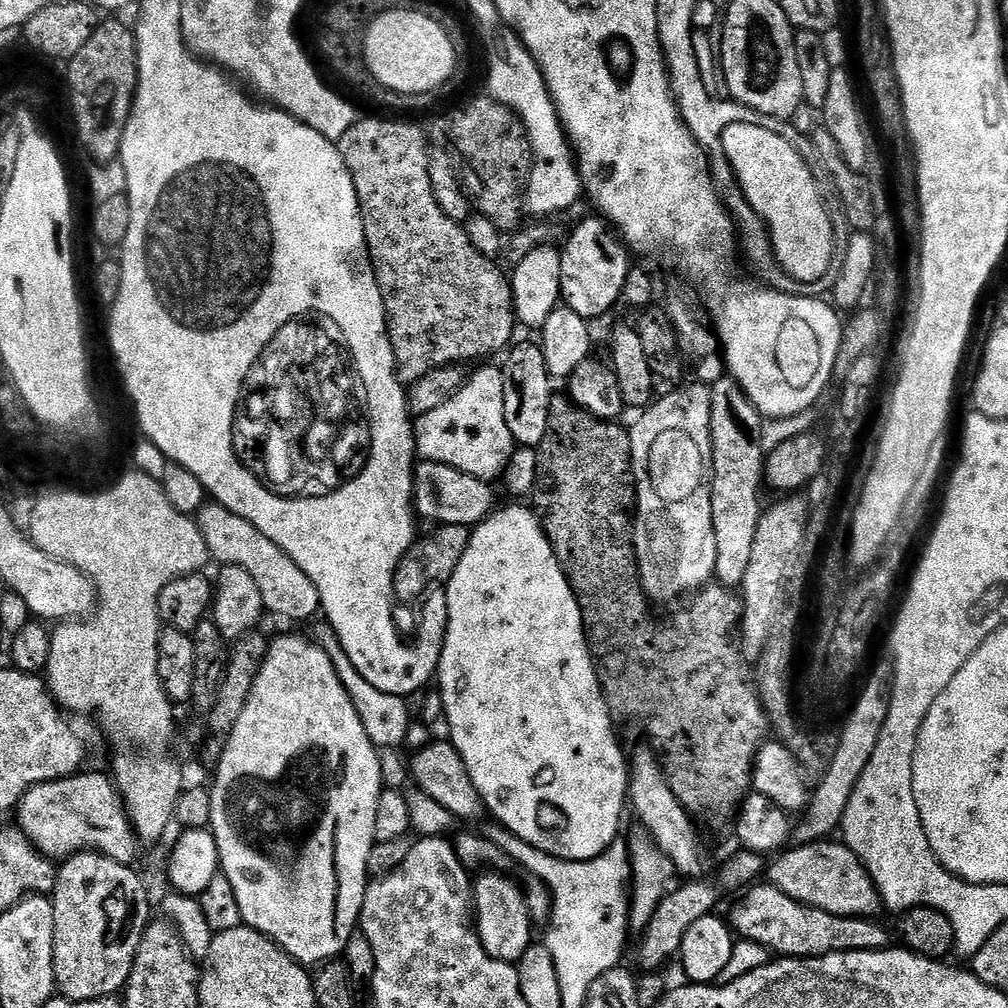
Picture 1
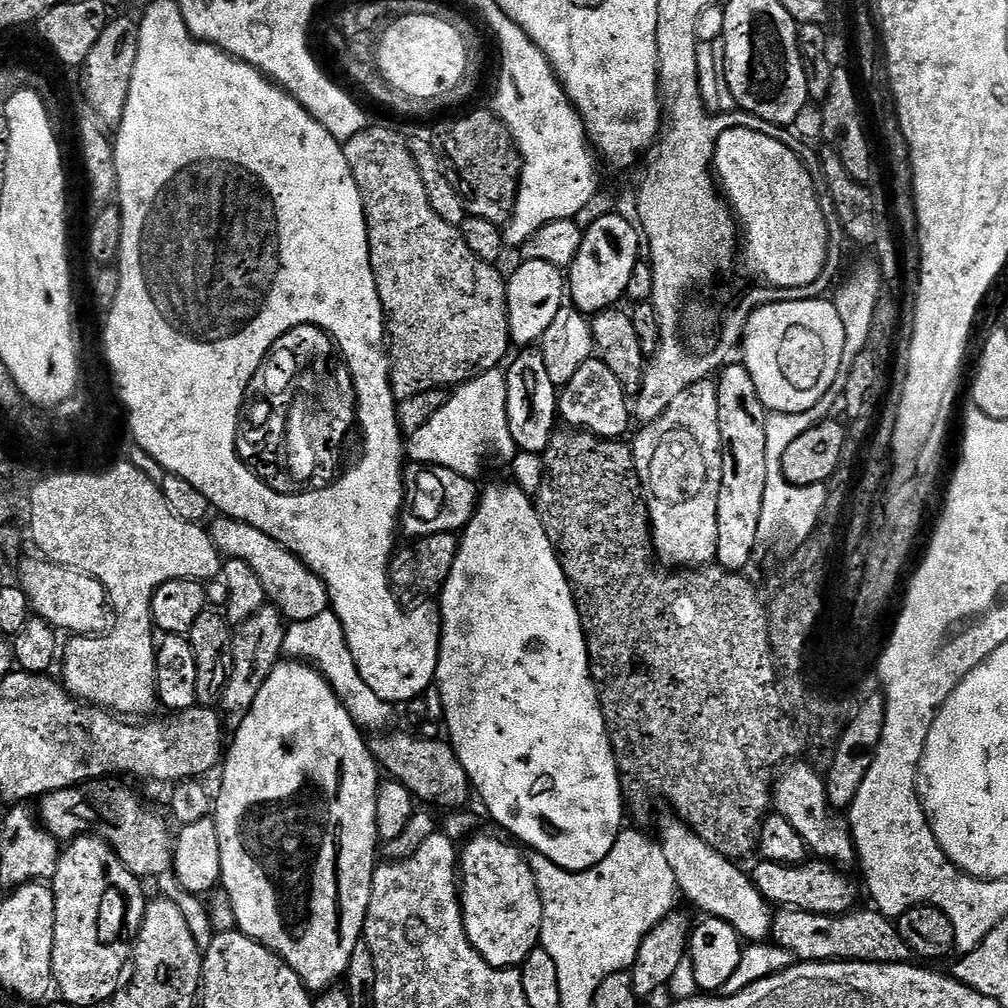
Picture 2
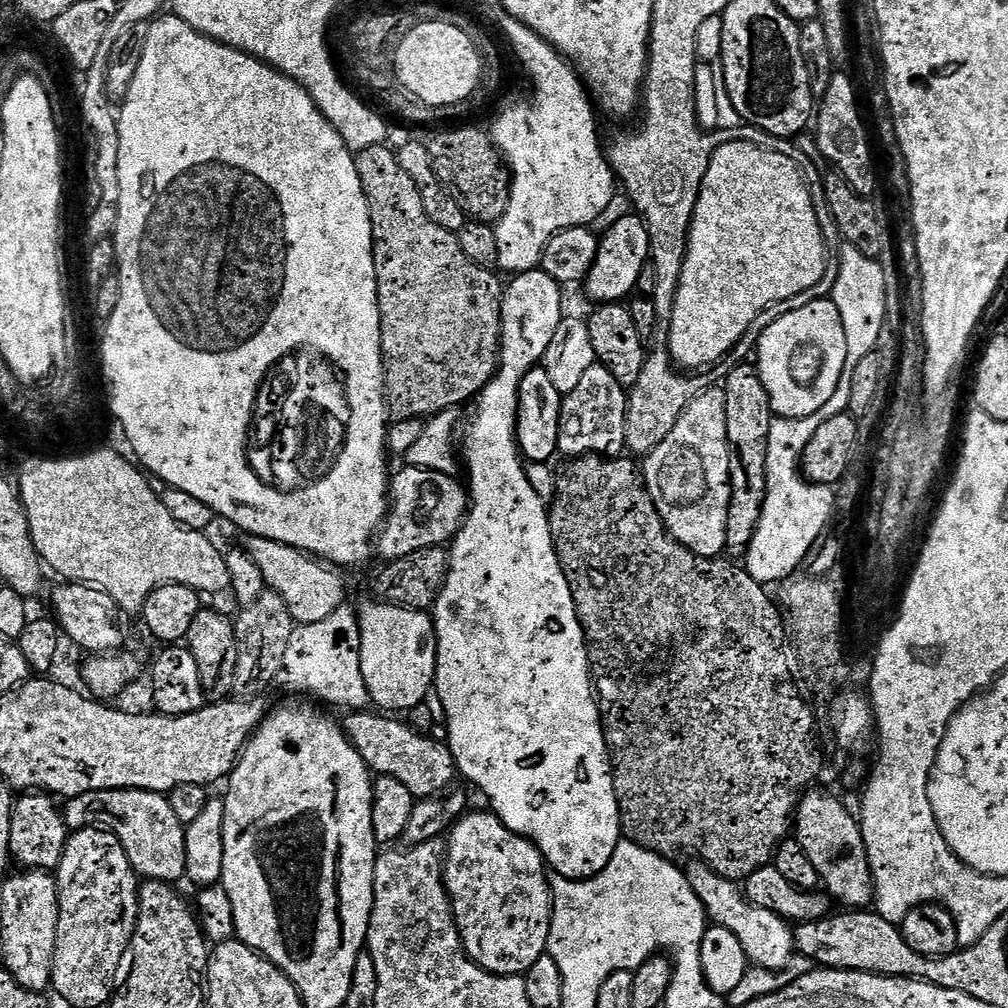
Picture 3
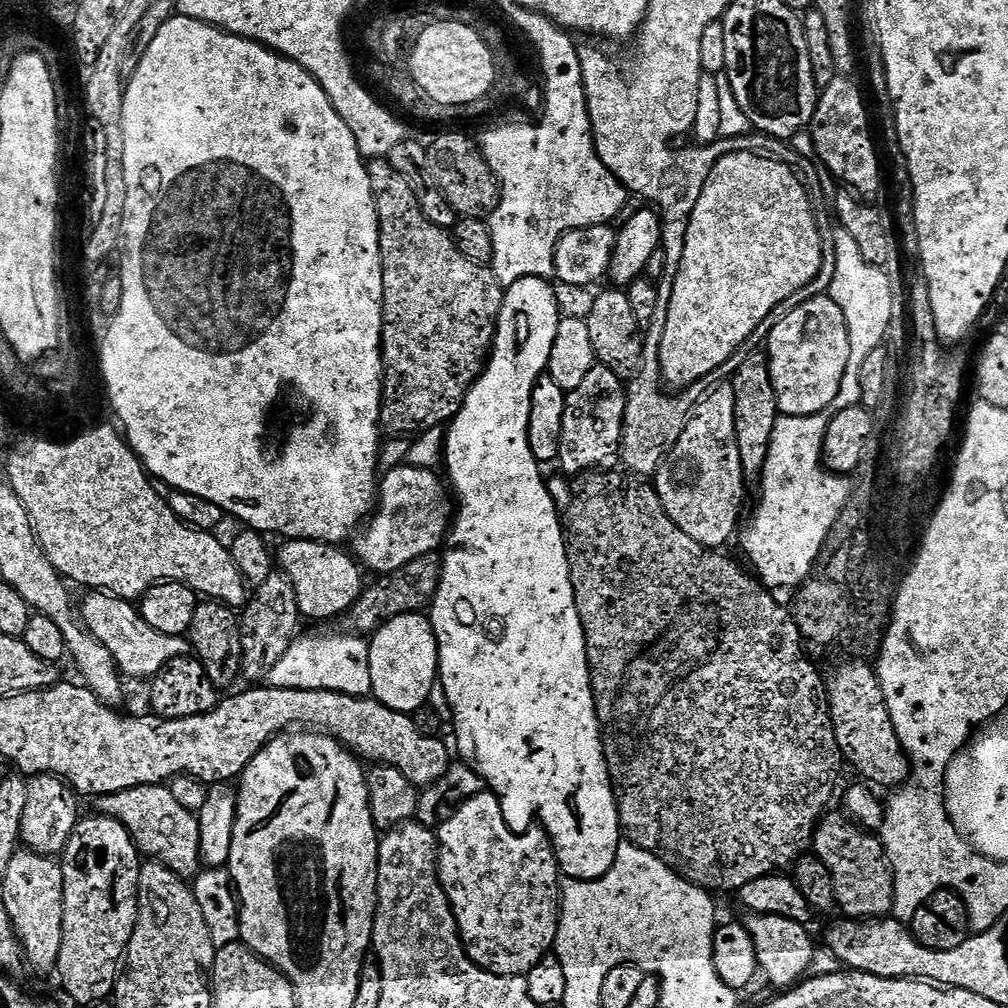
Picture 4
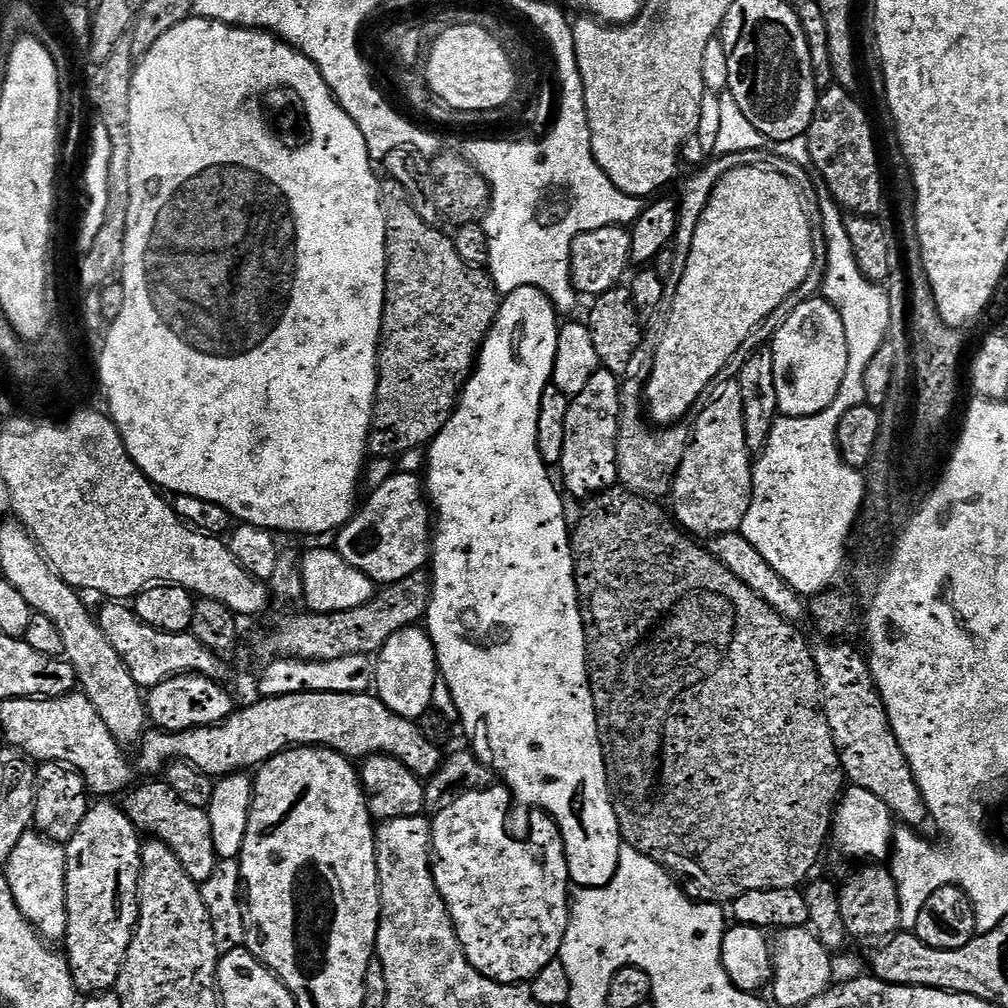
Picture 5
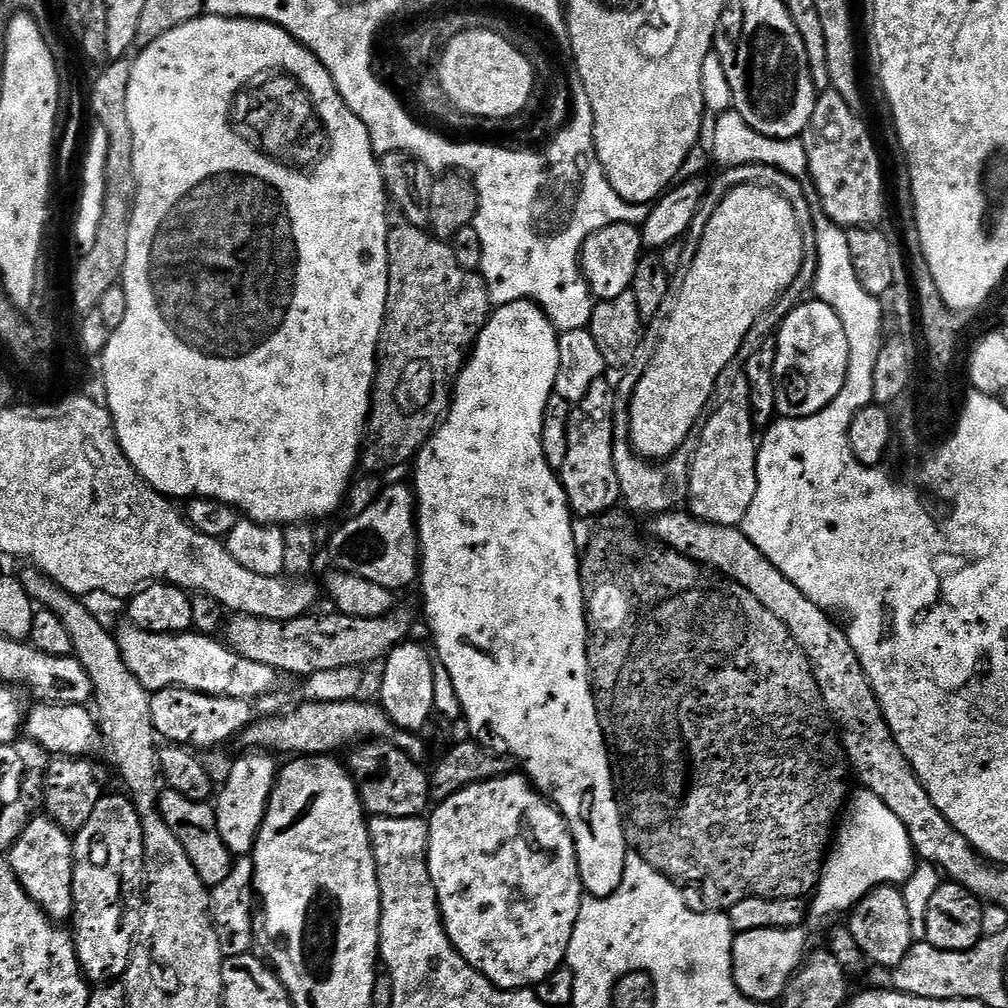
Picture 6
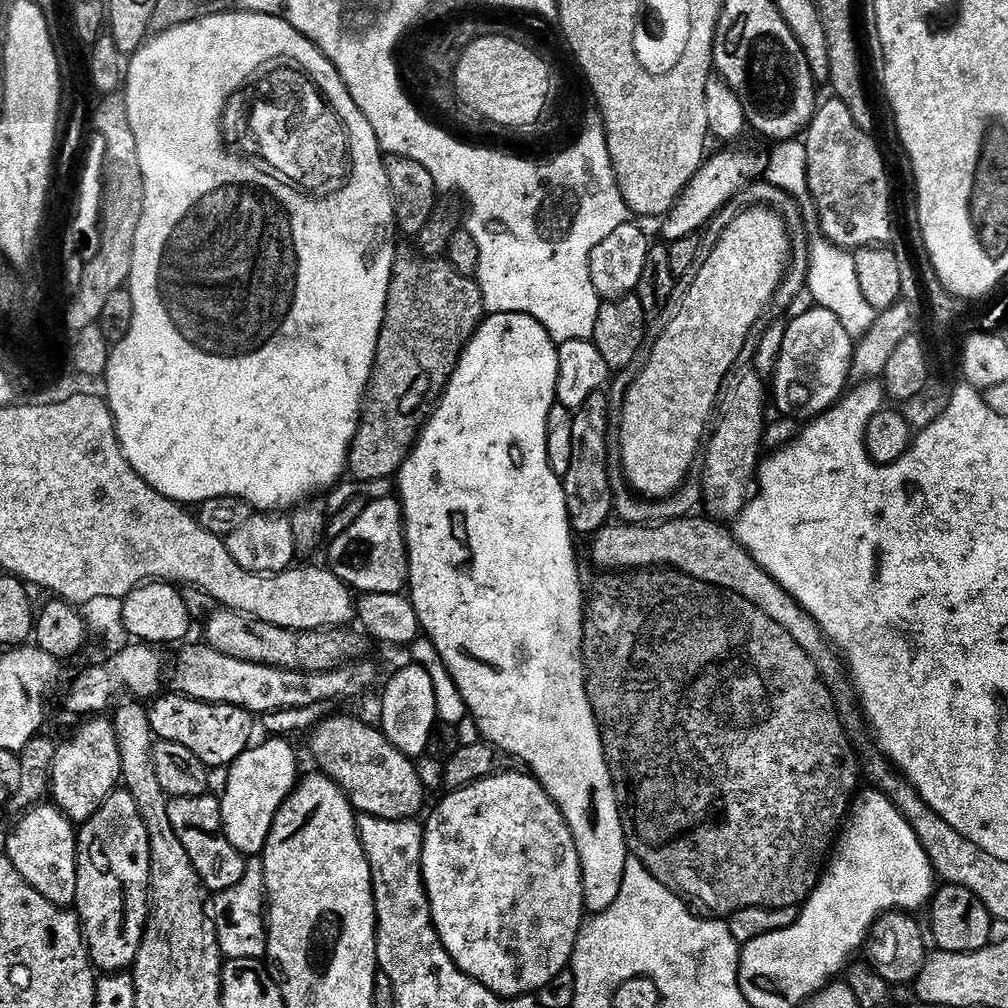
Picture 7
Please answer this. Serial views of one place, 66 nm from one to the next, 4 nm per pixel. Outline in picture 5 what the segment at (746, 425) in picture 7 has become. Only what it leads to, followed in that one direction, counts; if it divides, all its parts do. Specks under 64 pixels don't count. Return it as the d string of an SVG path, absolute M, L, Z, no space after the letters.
M739 379L723 380L711 389L708 405L706 400L696 425L691 425L688 449L684 451L686 466L682 466L690 468L690 474L682 470L684 476L674 476L670 485L671 515L685 533L696 538L737 531L752 501L754 456L746 442L742 390Z

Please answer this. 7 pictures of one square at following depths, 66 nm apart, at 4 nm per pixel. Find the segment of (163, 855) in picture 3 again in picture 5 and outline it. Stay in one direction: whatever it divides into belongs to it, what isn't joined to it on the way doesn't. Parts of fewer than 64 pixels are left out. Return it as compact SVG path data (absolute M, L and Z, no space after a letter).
M167 782L144 784L141 788L135 788L133 787L123 797L125 800L122 800L122 807L125 814L132 819L133 824L141 833L170 846L170 850L174 850L174 854L182 862L186 874L190 874L190 878L197 884L204 884L214 874L218 863L207 811L182 802L182 798L178 798L178 794L170 790Z

